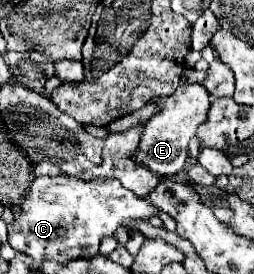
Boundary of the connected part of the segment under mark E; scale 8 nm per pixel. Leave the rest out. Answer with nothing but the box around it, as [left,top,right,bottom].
[134,84,210,178]

